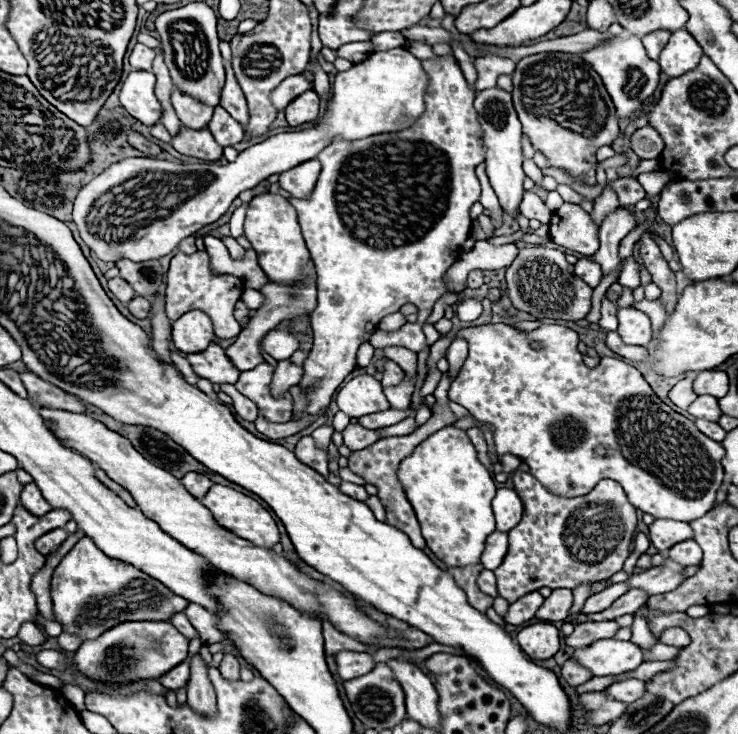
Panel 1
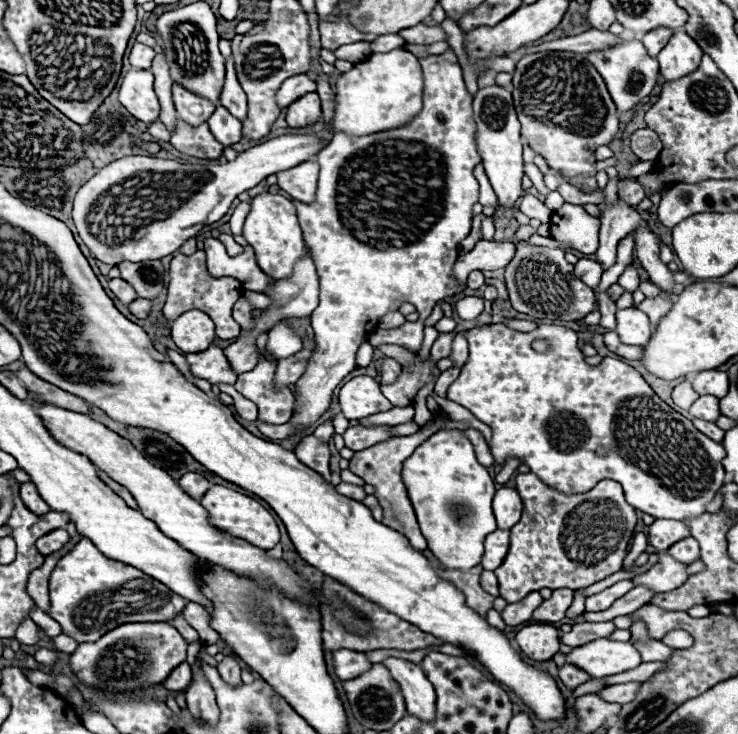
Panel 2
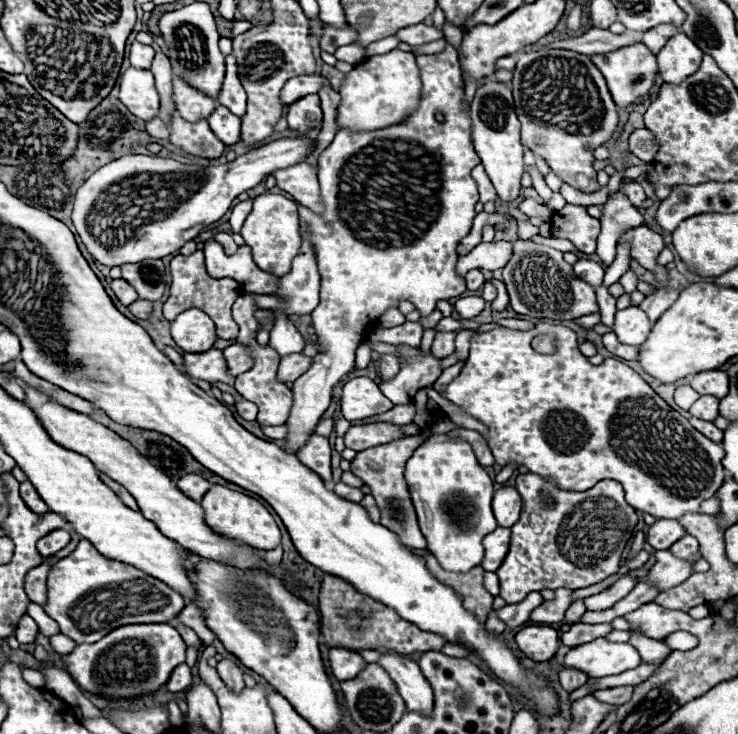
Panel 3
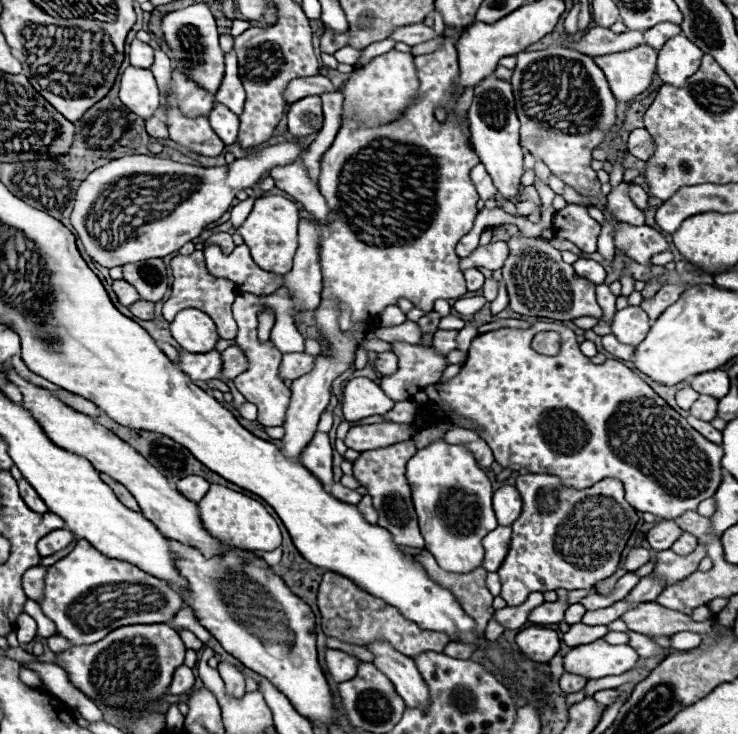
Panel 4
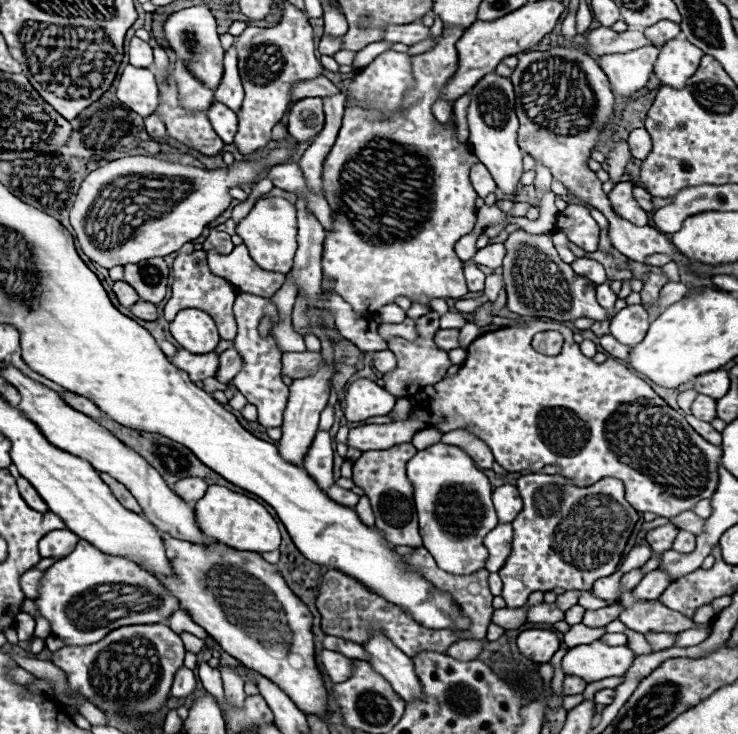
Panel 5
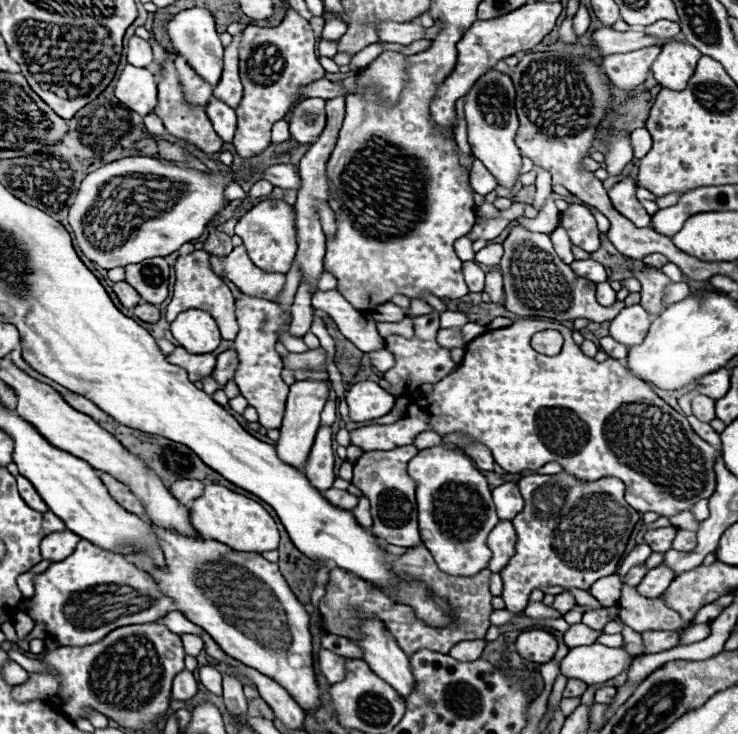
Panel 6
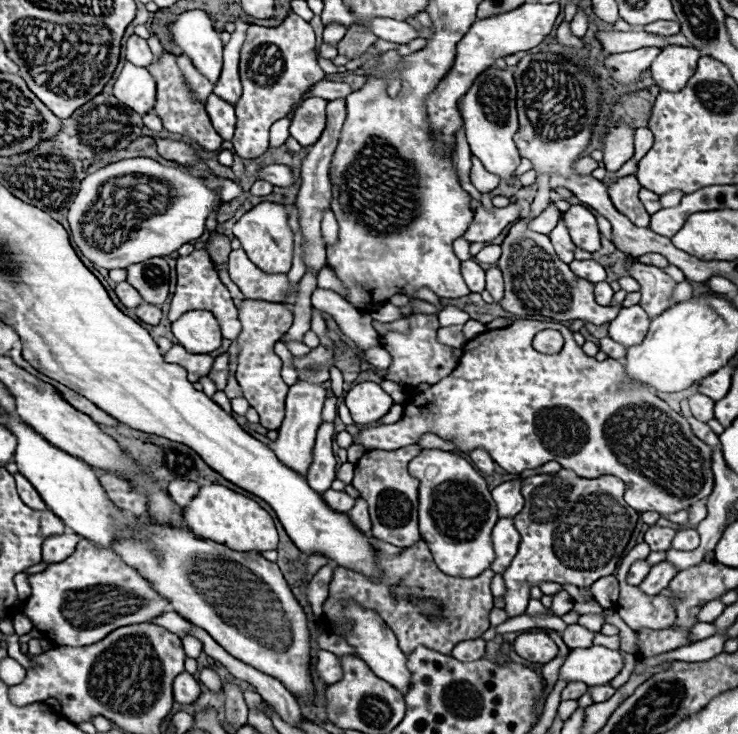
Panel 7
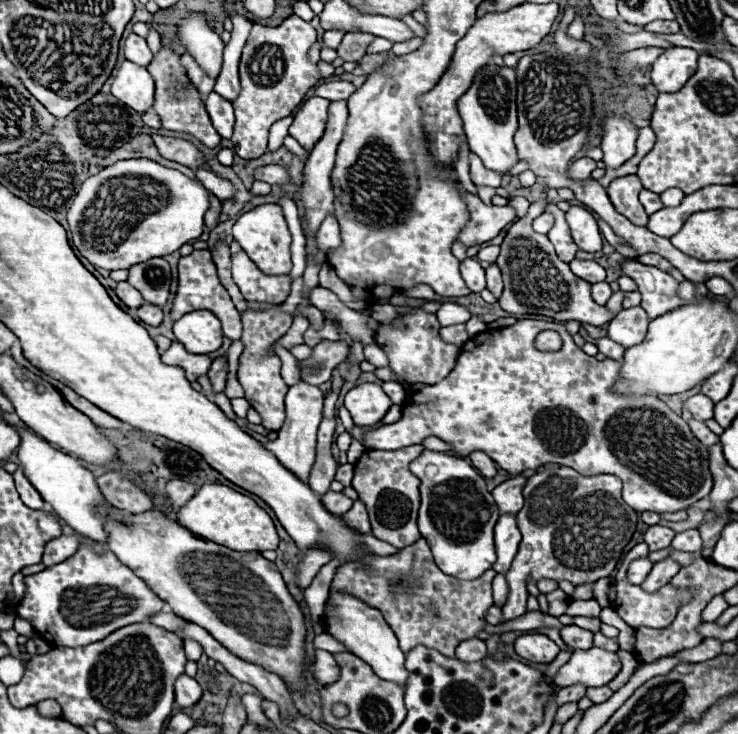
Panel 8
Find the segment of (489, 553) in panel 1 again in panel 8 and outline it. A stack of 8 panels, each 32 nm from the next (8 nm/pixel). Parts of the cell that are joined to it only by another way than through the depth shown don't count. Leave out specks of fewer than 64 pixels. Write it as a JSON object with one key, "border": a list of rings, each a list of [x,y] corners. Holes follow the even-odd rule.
{"border":[[[500,516],[500,520],[494,526],[494,544],[496,544],[496,562],[492,570],[498,574],[504,574],[508,566],[512,564],[512,558],[516,556],[518,544],[520,544],[520,530],[516,526],[516,516]]]}

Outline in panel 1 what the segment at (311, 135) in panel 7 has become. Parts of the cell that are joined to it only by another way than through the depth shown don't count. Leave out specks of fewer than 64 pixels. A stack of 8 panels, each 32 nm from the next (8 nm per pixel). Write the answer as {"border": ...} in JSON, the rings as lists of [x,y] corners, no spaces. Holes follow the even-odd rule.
{"border":[[[306,90],[300,96],[296,96],[288,106],[286,106],[286,120],[290,126],[300,126],[304,122],[312,122],[318,118],[320,110],[320,100],[314,90]]]}

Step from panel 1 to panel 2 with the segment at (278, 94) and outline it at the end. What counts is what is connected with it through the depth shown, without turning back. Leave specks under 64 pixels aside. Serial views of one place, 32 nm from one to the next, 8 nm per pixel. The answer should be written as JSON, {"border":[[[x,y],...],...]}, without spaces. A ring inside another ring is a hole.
{"border":[[[298,74],[298,76],[290,76],[282,82],[282,86],[276,92],[276,104],[280,108],[286,108],[292,100],[300,98],[300,94],[306,92],[314,92],[316,90],[316,80],[314,76],[310,78],[308,74]]]}

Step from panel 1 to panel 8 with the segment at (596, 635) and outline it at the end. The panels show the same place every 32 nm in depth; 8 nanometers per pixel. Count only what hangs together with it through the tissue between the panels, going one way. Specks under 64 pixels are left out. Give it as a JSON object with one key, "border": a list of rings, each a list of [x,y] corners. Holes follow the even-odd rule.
{"border":[[[572,624],[565,626],[560,631],[560,636],[570,648],[590,648],[594,634],[590,630],[584,630],[584,628]]]}

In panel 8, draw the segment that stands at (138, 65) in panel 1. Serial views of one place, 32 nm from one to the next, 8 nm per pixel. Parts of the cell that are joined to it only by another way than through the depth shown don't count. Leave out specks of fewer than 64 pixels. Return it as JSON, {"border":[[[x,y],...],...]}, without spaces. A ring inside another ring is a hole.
{"border":[[[130,34],[126,44],[124,44],[124,56],[126,60],[134,62],[134,64],[140,64],[140,66],[148,66],[148,62],[152,62],[152,52],[146,44],[144,38],[136,36],[136,34]]]}

